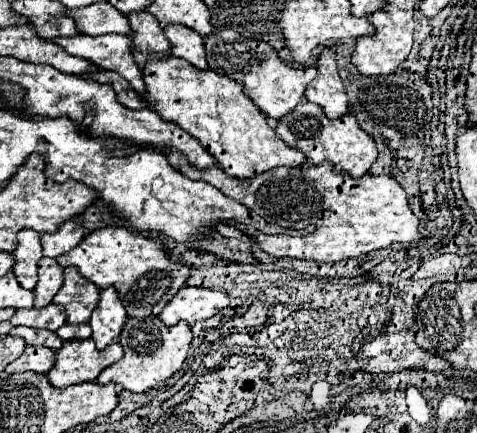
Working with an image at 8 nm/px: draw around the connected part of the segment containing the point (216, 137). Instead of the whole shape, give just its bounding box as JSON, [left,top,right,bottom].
[141,54,305,178]

